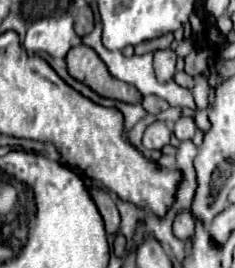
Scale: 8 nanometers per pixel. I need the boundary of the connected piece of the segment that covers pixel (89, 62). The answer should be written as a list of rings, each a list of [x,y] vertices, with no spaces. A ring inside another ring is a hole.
[[[84,44],[74,46],[66,54],[66,66],[68,74],[76,78],[78,82],[92,88],[96,94],[104,98],[114,98],[130,104],[144,104],[148,114],[158,114],[168,108],[168,104],[156,96],[142,96],[134,86],[120,82],[108,74],[108,70],[102,66],[102,60],[92,48],[86,48]]]

